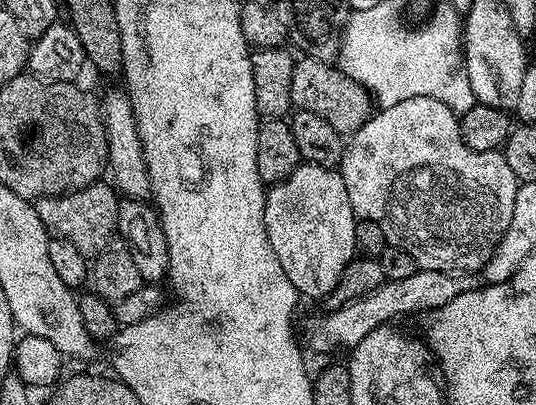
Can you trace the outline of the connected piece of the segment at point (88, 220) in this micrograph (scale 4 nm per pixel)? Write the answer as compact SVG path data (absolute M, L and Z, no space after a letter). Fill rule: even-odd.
M96 182L76 192L65 192L62 196L40 196L34 201L37 214L48 233L73 242L73 246L77 246L77 250L88 258L103 253L117 232L120 197L110 183L103 183Z

